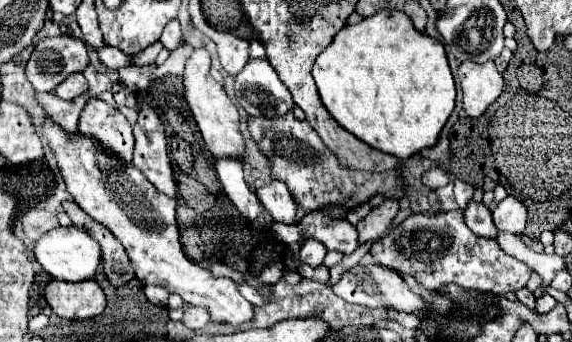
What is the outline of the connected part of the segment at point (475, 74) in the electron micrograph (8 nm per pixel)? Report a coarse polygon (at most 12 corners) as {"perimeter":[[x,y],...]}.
{"perimeter":[[494,62],[458,68],[464,110],[478,118],[502,94]]}

